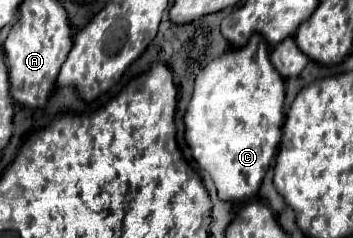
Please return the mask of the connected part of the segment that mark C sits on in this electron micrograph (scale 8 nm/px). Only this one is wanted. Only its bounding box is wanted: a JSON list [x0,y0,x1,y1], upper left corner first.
[184,33,286,201]

